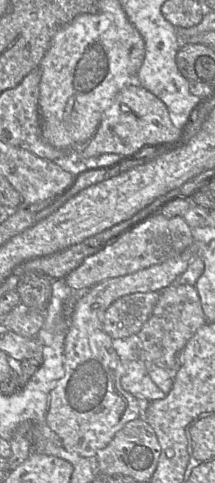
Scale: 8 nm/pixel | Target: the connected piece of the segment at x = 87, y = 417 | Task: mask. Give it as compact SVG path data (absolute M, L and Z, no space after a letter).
M194 243L179 255L137 272L106 279L80 296L64 341L64 376L49 395L46 423L69 452L94 459L123 426L141 417L141 403L121 386L122 358L114 348L113 338L103 328L106 309L122 296L137 292L160 291L173 284L197 255Z

